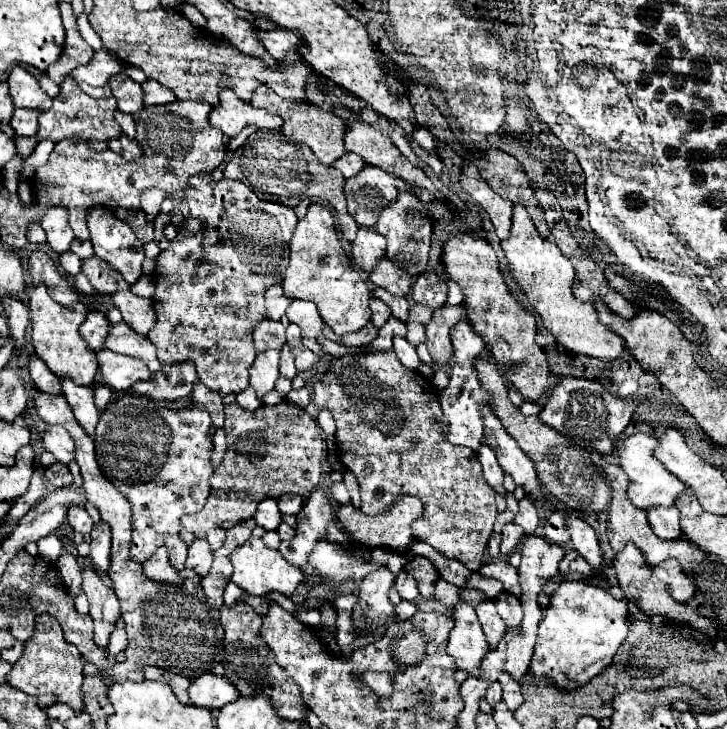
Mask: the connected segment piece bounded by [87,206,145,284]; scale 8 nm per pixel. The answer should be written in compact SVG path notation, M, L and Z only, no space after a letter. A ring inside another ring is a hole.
M93 206L87 216L87 228L95 256L109 262L129 284L133 284L141 276L141 262L145 254L143 244L135 238L129 224L115 218L115 214L105 206Z

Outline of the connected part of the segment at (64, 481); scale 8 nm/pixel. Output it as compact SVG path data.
M55 462L55 464L47 466L47 468L45 468L45 478L47 478L53 486L57 486L57 488L69 486L69 484L73 482L73 476L71 476L69 468L67 468L65 464L61 464L61 462Z

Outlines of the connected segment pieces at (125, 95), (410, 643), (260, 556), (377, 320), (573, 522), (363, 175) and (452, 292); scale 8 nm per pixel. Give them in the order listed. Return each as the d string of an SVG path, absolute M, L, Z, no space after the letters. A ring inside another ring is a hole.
M125 72L113 74L113 78L109 78L109 86L111 86L111 92L117 100L117 108L121 112L135 114L143 108L143 90Z
M411 632L405 638L395 642L395 658L399 662L399 668L403 670L405 666L413 666L417 664L423 656L425 656L425 638L423 634Z
M257 536L247 538L241 546L237 546L231 554L233 564L233 576L231 582L235 582L239 588L249 592L251 596L263 596L267 592L279 592L283 596L291 596L299 582L303 582L301 568L289 564L279 550L271 550L265 546L265 542Z
M373 298L373 300L371 300L371 312L373 312L371 322L373 322L377 328L381 328L381 326L389 320L389 316L391 316L389 306L387 306L385 302L381 302L379 298Z
M569 516L567 518L567 526L569 526L569 532L571 532L571 542L575 546L575 550L597 570L601 572L603 566L605 566L605 560L603 560L603 552L599 548L599 540L593 532L593 528L577 518L577 516Z
M365 166L357 176L345 180L345 198L355 222L373 228L385 202L397 198L395 176L377 166Z
M445 274L445 282L449 286L449 296L447 296L447 302L445 304L451 304L451 306L457 306L463 302L463 294L461 294L461 288Z

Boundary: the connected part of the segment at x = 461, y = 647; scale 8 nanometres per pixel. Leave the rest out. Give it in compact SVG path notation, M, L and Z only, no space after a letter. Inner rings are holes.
M461 602L461 606L455 606L453 620L455 620L455 626L449 634L447 652L449 656L453 656L455 666L459 670L479 676L481 672L479 666L483 656L489 652L489 646L473 606L467 602Z

